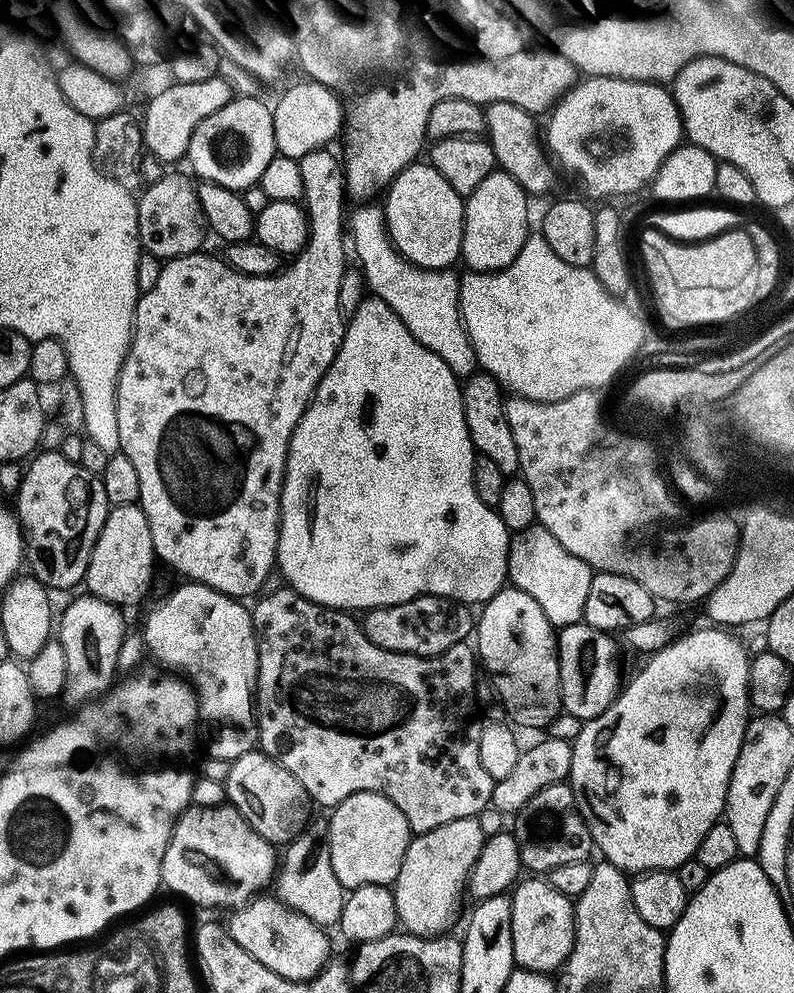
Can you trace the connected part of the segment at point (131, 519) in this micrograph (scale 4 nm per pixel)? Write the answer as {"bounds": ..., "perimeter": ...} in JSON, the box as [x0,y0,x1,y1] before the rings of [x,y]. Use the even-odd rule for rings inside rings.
{"bounds":[84,503,157,606],"perimeter":[[[139,503],[109,507],[102,534],[98,534],[98,542],[94,542],[94,554],[90,554],[90,566],[84,575],[84,584],[87,591],[100,600],[117,606],[136,604],[147,594],[152,584],[152,567],[157,567],[157,564],[154,542],[150,538],[150,522],[146,522],[146,514],[140,509]]]}

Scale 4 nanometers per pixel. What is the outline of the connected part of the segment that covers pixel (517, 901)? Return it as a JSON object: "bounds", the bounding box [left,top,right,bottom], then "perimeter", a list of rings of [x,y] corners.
{"bounds":[510,878,576,973],"perimeter":[[[546,878],[521,879],[511,889],[512,909],[510,910],[510,934],[514,934],[514,958],[516,968],[525,968],[527,972],[555,973],[563,968],[568,960],[570,950],[574,946],[576,937],[576,909],[573,897],[558,894],[554,886]]]}

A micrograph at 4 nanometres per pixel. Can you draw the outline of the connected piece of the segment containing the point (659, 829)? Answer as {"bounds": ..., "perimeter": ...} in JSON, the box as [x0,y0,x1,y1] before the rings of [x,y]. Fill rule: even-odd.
{"bounds":[570,626,750,874],"perimeter":[[[707,626],[708,628],[700,628],[697,632],[691,630],[685,631],[679,639],[670,646],[666,646],[662,650],[651,653],[647,657],[648,660],[644,664],[644,669],[633,678],[632,681],[625,683],[621,687],[617,697],[613,700],[611,706],[603,712],[598,718],[593,720],[585,720],[579,725],[580,733],[577,734],[576,740],[571,741],[572,745],[572,775],[570,783],[572,785],[572,793],[574,794],[574,802],[578,806],[578,810],[582,814],[582,818],[586,822],[586,826],[592,835],[592,843],[597,853],[601,852],[603,859],[609,864],[613,864],[616,868],[620,868],[626,874],[641,874],[646,872],[662,871],[664,869],[674,870],[678,866],[682,866],[682,862],[693,859],[698,850],[698,842],[702,842],[702,838],[706,834],[706,830],[710,830],[710,826],[714,826],[724,815],[724,799],[726,798],[726,790],[728,789],[728,779],[734,770],[734,761],[738,758],[738,750],[742,750],[742,738],[746,734],[746,726],[750,719],[750,701],[748,698],[748,666],[750,663],[749,653],[744,653],[744,648],[731,636],[731,631],[725,630],[720,626]]]}

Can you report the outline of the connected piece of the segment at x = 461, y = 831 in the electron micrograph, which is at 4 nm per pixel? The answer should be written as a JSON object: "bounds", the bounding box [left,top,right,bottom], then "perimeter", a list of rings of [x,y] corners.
{"bounds":[394,818,486,936],"perimeter":[[[458,818],[438,826],[438,830],[421,832],[408,841],[402,870],[394,881],[396,918],[405,933],[414,936],[438,936],[449,931],[460,912],[460,895],[466,892],[468,875],[482,850],[486,831],[476,818]]]}

